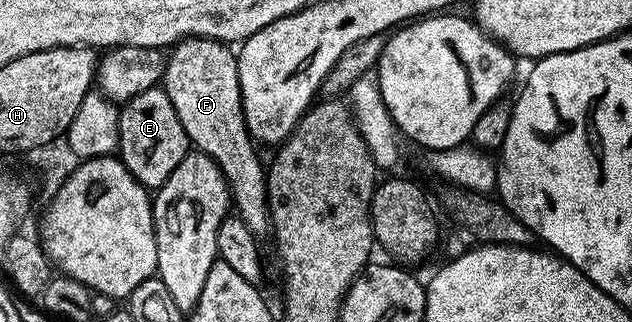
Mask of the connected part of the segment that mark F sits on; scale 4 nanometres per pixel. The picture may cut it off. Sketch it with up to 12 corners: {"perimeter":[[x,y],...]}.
{"perimeter":[[171,45],[162,87],[235,215],[269,235],[266,168],[233,49]]}

